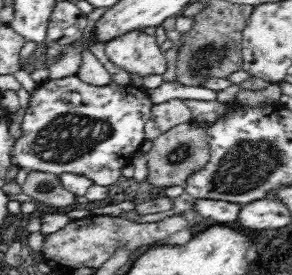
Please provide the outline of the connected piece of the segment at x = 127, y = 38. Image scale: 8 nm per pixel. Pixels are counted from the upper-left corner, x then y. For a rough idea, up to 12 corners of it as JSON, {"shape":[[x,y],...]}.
{"shape":[[141,30],[105,42],[108,59],[131,75],[162,75],[166,59]]}

